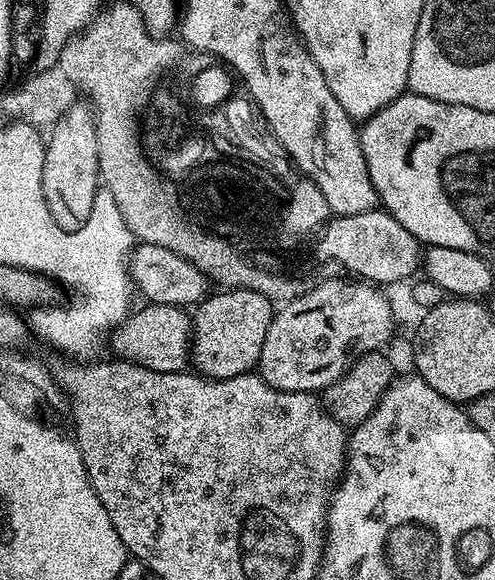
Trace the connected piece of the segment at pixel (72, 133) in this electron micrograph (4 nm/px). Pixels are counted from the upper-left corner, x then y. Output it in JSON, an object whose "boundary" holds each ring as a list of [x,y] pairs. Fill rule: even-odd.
{"boundary":[[[78,100],[45,138],[47,152],[43,165],[43,191],[45,202],[53,220],[63,230],[79,230],[89,220],[95,207],[95,193],[101,188],[99,161],[97,160],[97,128],[95,111],[86,101]]]}

